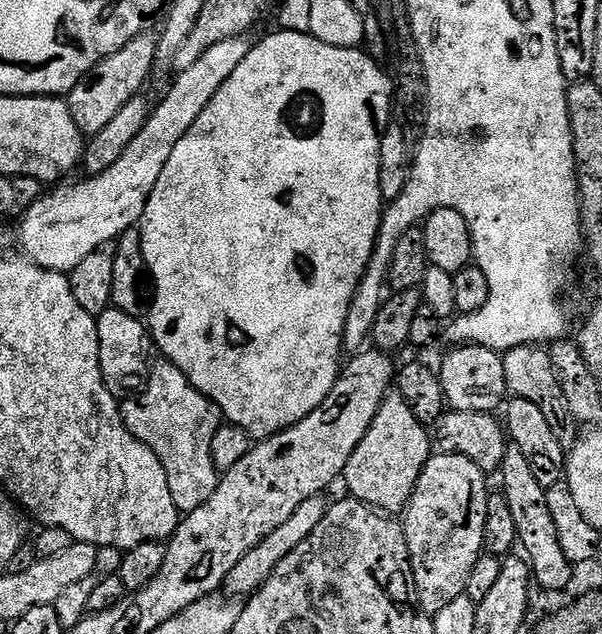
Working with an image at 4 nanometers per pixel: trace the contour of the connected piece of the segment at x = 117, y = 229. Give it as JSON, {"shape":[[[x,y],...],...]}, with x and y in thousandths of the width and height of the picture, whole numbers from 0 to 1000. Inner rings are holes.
{"shape":[[[410,58],[375,62],[341,82],[314,109],[296,114],[291,132],[277,151],[256,164],[244,196],[221,216],[221,229],[201,241],[201,248],[174,273],[140,281],[140,289],[120,295],[93,293],[66,308],[47,333],[38,334],[32,352],[32,383],[37,401],[83,427],[116,431],[148,399],[163,390],[189,385],[199,371],[219,363],[238,344],[241,323],[257,303],[261,279],[281,254],[294,222],[314,210],[321,191],[334,185],[341,166],[354,159],[360,140],[387,121],[387,109],[407,96],[420,73]],[[93,300],[93,301],[91,301]],[[85,301],[85,303],[83,303]],[[38,388],[38,390],[37,390]]]}

